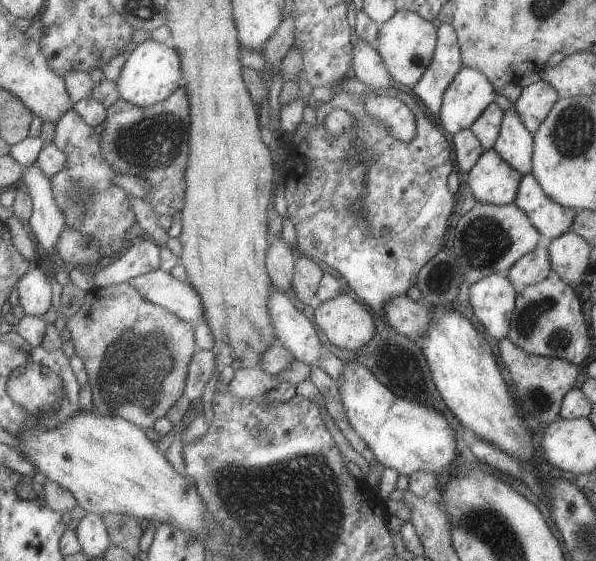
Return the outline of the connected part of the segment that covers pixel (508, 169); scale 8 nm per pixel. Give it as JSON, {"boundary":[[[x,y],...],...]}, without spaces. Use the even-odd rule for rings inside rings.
{"boundary":[[[486,149],[467,172],[468,188],[476,201],[493,205],[515,202],[521,174],[492,149]]]}

